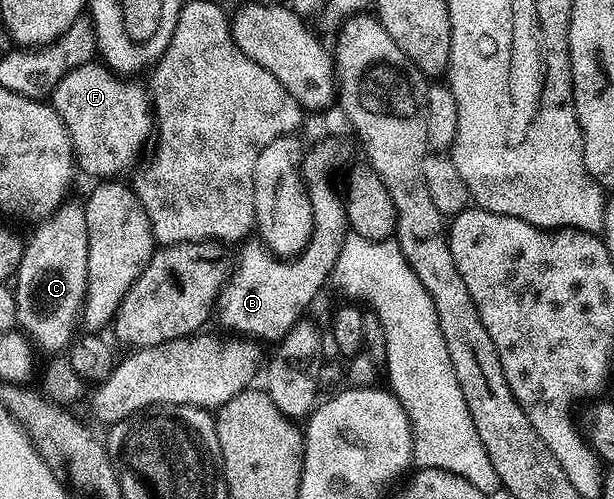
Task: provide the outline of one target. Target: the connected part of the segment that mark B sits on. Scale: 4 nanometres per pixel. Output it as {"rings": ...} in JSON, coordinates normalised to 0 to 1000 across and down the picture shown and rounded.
{"rings":[[[539,279],[529,281],[515,303],[502,301],[495,309],[490,341],[500,391],[507,399],[510,461],[500,495],[485,515],[472,523],[435,515],[428,543],[415,543],[407,507],[391,507],[389,527],[386,519],[353,609],[353,639],[357,631],[366,653],[383,661],[378,665],[414,675],[422,683],[454,683],[489,645],[493,621],[518,595],[520,581],[534,573],[539,541],[568,467],[565,409],[557,389],[546,391],[546,367],[539,361],[546,351],[546,325],[550,319],[546,287]]]}

